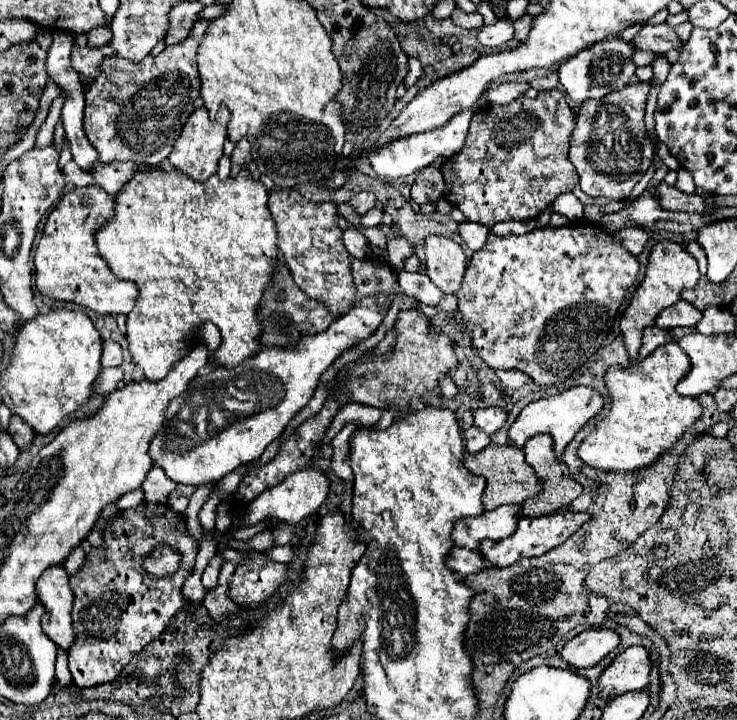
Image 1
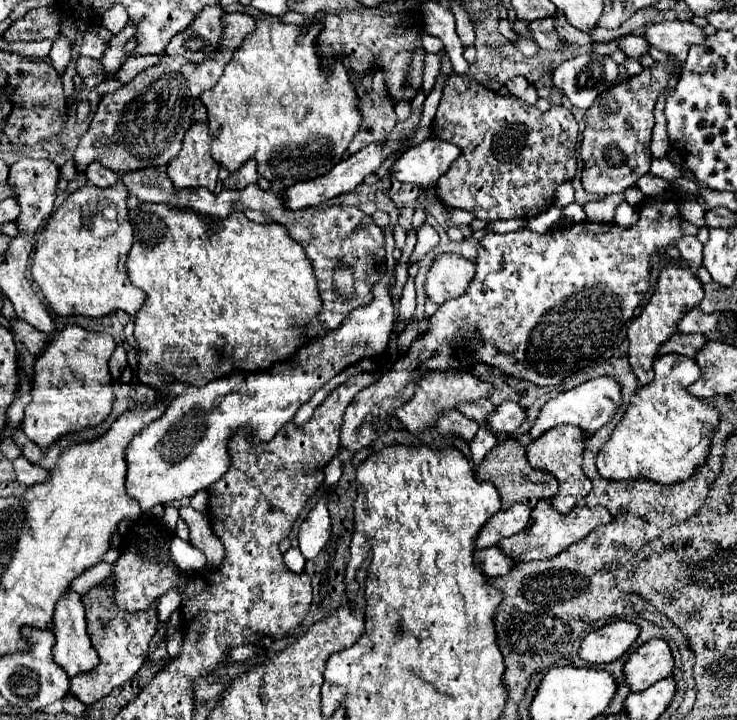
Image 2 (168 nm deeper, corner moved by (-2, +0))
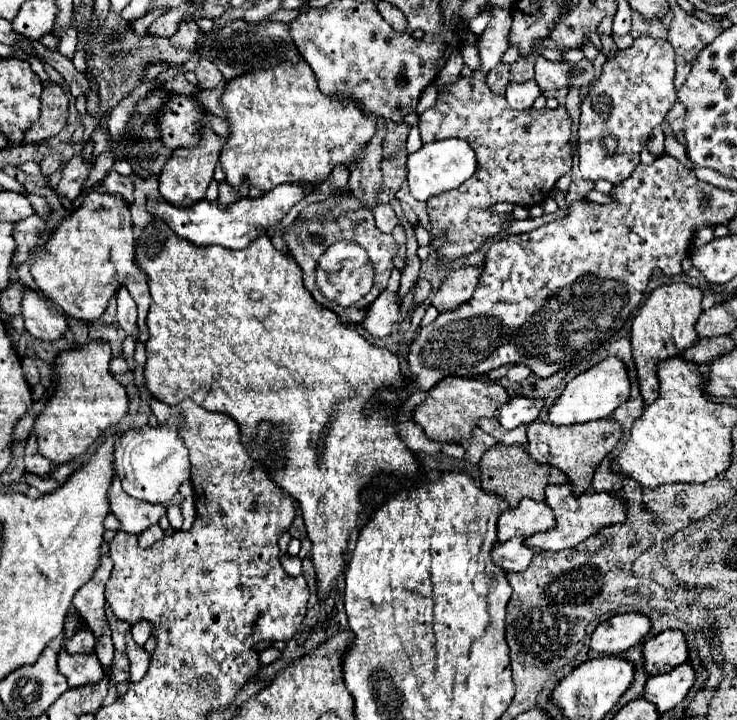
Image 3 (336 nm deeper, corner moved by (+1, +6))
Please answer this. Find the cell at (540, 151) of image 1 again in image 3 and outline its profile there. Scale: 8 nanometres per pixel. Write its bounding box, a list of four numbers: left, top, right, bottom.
[419,7,571,265]

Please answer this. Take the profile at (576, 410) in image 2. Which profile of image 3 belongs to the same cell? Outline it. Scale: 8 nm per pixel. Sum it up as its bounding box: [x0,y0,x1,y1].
[549,357,631,425]

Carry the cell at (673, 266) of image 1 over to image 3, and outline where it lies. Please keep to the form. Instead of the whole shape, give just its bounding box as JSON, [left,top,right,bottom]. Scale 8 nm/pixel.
[631,283,703,403]

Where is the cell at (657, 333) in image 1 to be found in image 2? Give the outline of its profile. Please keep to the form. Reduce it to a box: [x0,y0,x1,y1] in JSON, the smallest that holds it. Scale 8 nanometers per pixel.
[660,333,708,357]

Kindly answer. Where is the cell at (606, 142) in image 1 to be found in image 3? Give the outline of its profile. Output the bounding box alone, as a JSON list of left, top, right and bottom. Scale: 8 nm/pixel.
[579,37,675,185]

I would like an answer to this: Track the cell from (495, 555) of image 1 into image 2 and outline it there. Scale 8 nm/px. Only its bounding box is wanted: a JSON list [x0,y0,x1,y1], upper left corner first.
[500,501,612,561]

